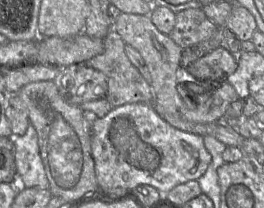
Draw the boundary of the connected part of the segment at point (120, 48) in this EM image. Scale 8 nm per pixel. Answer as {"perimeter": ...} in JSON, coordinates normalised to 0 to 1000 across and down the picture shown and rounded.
{"perimeter":[[[432,144],[390,183],[394,245],[322,308],[386,346],[409,404],[398,471],[428,514],[492,495],[583,495],[568,399],[492,298],[473,255],[473,202]]]}

